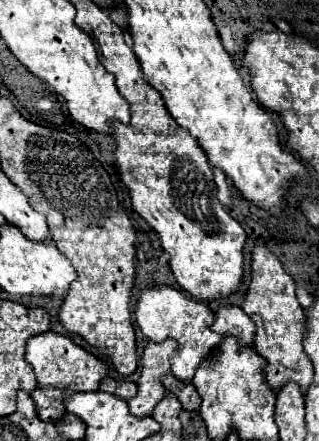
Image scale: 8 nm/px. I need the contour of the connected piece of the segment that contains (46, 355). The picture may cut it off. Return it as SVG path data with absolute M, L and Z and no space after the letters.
M51 330L29 338L25 346L25 358L33 366L37 376L37 388L31 392L31 398L35 402L37 414L43 420L59 420L63 416L65 412L63 394L61 394L63 388L71 392L91 392L91 390L97 390L101 378L107 376L107 366L97 356L77 346L69 336L63 336Z

